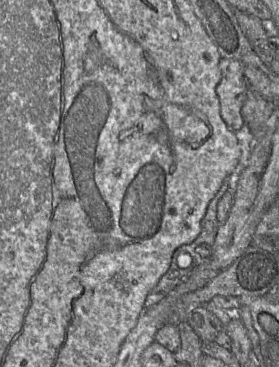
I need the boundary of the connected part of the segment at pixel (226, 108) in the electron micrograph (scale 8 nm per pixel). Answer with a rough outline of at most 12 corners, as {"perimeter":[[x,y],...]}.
{"perimeter":[[221,57],[220,115],[237,132],[248,82],[238,60]]}

